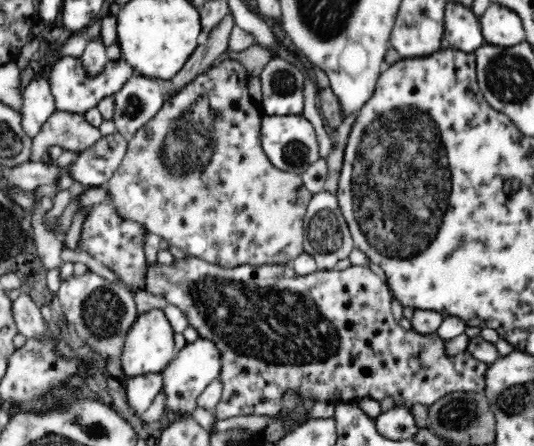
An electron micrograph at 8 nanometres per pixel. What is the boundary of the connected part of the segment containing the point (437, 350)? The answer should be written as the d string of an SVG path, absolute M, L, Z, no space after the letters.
M188 257L176 260L171 266L160 264L153 270L148 267L147 276L145 277L145 289L156 295L163 295L168 304L176 305L176 307L182 309L186 319L188 319L188 324L196 328L200 338L212 340L220 351L222 365L219 379L223 384L223 393L221 401L216 403L215 406L218 419L228 419L228 417L240 417L243 415L276 416L282 409L283 396L289 390L300 392L300 394L308 394L316 402L326 400L332 404L338 402L350 403L360 401L363 398L374 399L378 402L382 402L385 398L393 398L395 406L404 406L408 409L418 404L432 405L444 395L458 391L481 394L485 392L485 373L490 365L475 359L474 355L468 352L468 349L464 352L458 351L454 356L450 356L446 352L446 343L448 341L440 338L436 332L430 335L420 335L414 330L401 327L392 315L390 289L386 286L386 282L378 278L378 275L374 274L372 270L362 266L351 265L343 271L338 269L332 271L317 270L308 275L298 275L290 264L262 264L259 266L242 264L232 269L226 269L202 259Z

